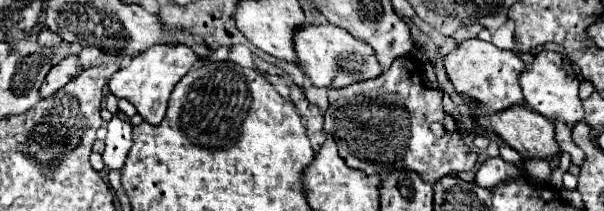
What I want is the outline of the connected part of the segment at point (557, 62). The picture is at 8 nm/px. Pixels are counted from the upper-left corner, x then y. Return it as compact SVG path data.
M540 51L530 65L526 65L524 73L520 75L520 87L524 93L524 101L530 109L538 111L540 115L548 119L558 119L564 121L566 125L574 125L582 121L584 109L578 97L578 77L572 69L572 65L566 65L562 55L556 51Z

